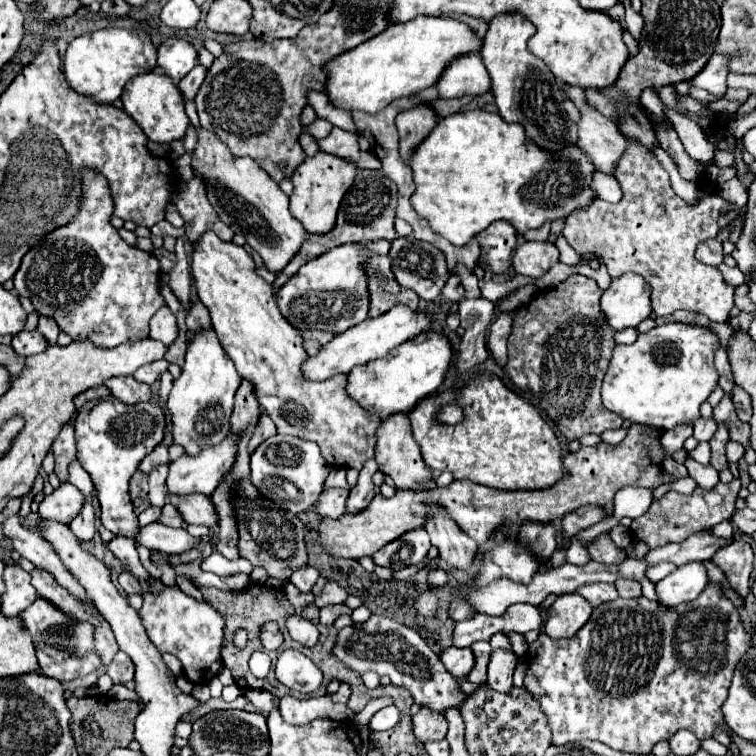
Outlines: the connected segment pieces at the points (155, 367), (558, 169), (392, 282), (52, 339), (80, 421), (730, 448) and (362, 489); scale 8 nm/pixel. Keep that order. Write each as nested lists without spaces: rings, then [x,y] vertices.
[[[166,359],[154,361],[154,363],[150,363],[150,365],[140,367],[140,369],[134,373],[134,379],[140,381],[140,383],[154,385],[154,383],[158,381],[158,377],[162,375],[162,371],[166,371],[166,367],[168,367],[168,361],[166,361]]]
[[[482,109],[454,113],[440,119],[430,135],[414,149],[408,165],[416,185],[416,191],[410,197],[414,211],[454,245],[468,243],[498,219],[506,219],[518,233],[526,233],[528,229],[540,227],[546,219],[554,221],[558,217],[566,217],[574,207],[594,199],[594,193],[590,191],[594,165],[578,147],[552,155],[530,143],[518,123],[506,123],[498,113]]]
[[[368,255],[364,261],[364,273],[368,277],[370,311],[368,317],[378,317],[388,311],[394,303],[406,303],[408,307],[418,307],[418,295],[414,291],[400,287],[392,269],[388,255]]]
[[[42,319],[38,321],[38,333],[42,333],[48,341],[48,345],[56,345],[56,337],[58,337],[58,325],[52,319]]]
[[[114,397],[86,403],[76,413],[76,445],[78,461],[90,473],[102,507],[100,521],[108,531],[116,535],[134,537],[138,531],[138,517],[132,511],[128,495],[128,483],[138,469],[140,461],[162,441],[164,437],[164,411],[154,403],[124,405]]]
[[[729,441],[726,445],[726,456],[729,462],[736,463],[744,457],[744,447],[736,441]]]
[[[368,459],[360,471],[358,483],[352,487],[350,497],[348,497],[348,513],[358,513],[362,509],[366,509],[374,497],[374,483],[372,483],[372,475],[378,471],[378,465],[374,459]]]

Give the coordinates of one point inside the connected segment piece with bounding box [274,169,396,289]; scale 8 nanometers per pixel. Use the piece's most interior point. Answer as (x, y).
(367, 212)

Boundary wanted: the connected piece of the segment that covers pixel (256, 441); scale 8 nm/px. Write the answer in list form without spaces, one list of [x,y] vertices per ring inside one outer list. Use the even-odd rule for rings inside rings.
[[[260,411],[260,417],[258,417],[258,425],[256,425],[256,431],[252,435],[252,441],[250,441],[250,449],[254,451],[254,447],[258,447],[262,441],[266,441],[268,437],[276,435],[276,427],[272,423],[272,419],[266,415],[266,411]]]

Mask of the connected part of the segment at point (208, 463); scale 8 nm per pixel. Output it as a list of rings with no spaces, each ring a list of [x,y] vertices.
[[[228,435],[226,443],[218,447],[206,447],[202,455],[188,457],[182,455],[178,461],[170,463],[170,475],[166,479],[168,495],[212,495],[212,491],[220,485],[224,475],[230,471],[236,455],[238,437]]]

